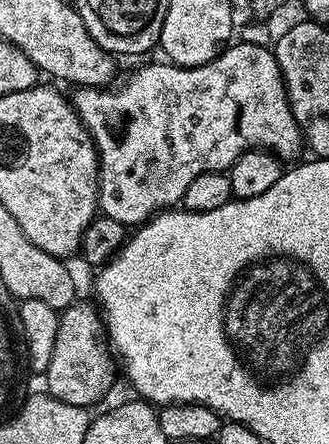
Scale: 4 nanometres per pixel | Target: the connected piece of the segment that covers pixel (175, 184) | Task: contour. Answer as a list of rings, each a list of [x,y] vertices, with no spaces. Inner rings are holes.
[[[242,40],[235,43],[237,43],[236,46],[228,45],[215,58],[209,60],[208,63],[201,64],[200,67],[175,66],[167,60],[160,60],[161,62],[151,62],[148,66],[137,67],[132,74],[125,75],[123,79],[120,77],[114,84],[80,86],[74,91],[75,95],[73,93],[70,95],[69,101],[75,107],[75,113],[79,115],[79,119],[83,121],[83,126],[91,134],[91,139],[95,142],[95,150],[99,154],[99,210],[102,217],[117,220],[128,228],[138,228],[148,218],[155,217],[159,211],[178,207],[185,196],[185,188],[189,188],[189,184],[193,184],[193,180],[197,180],[197,176],[218,170],[230,171],[231,165],[247,150],[270,150],[281,160],[300,157],[298,154],[305,150],[305,139],[291,111],[289,96],[281,76],[281,68],[277,64],[274,53],[267,46],[258,46]]]

